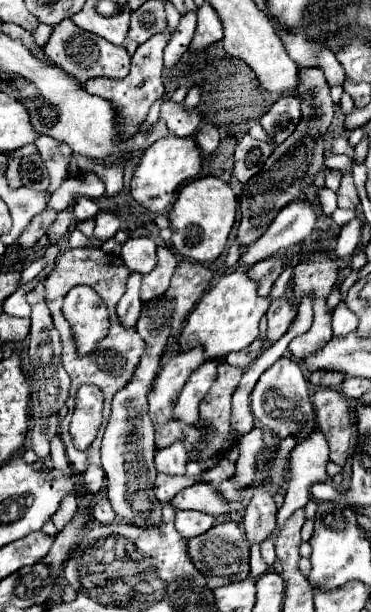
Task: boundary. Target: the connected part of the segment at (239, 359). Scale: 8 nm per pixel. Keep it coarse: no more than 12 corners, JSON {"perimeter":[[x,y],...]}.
{"perimeter":[[262,341],[230,353],[226,363],[248,367],[260,353]]}

